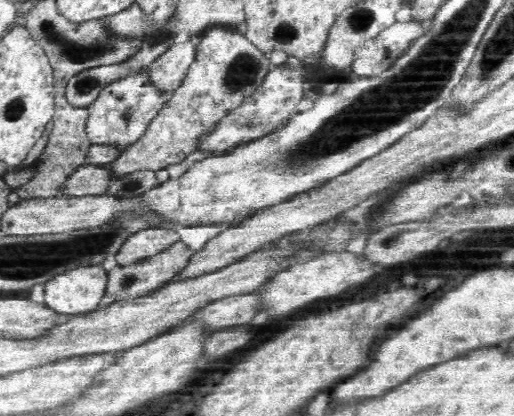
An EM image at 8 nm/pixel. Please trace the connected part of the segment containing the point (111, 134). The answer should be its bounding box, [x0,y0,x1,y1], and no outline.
[88,70,168,146]

